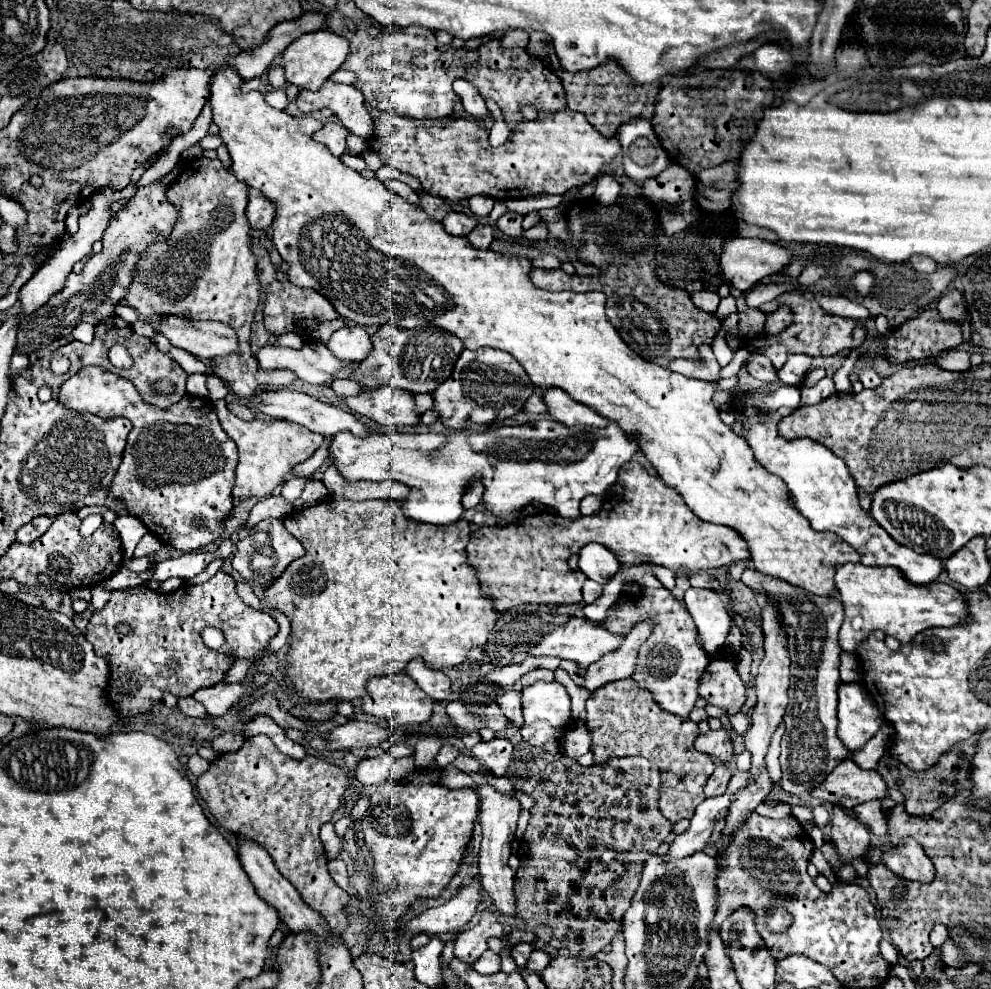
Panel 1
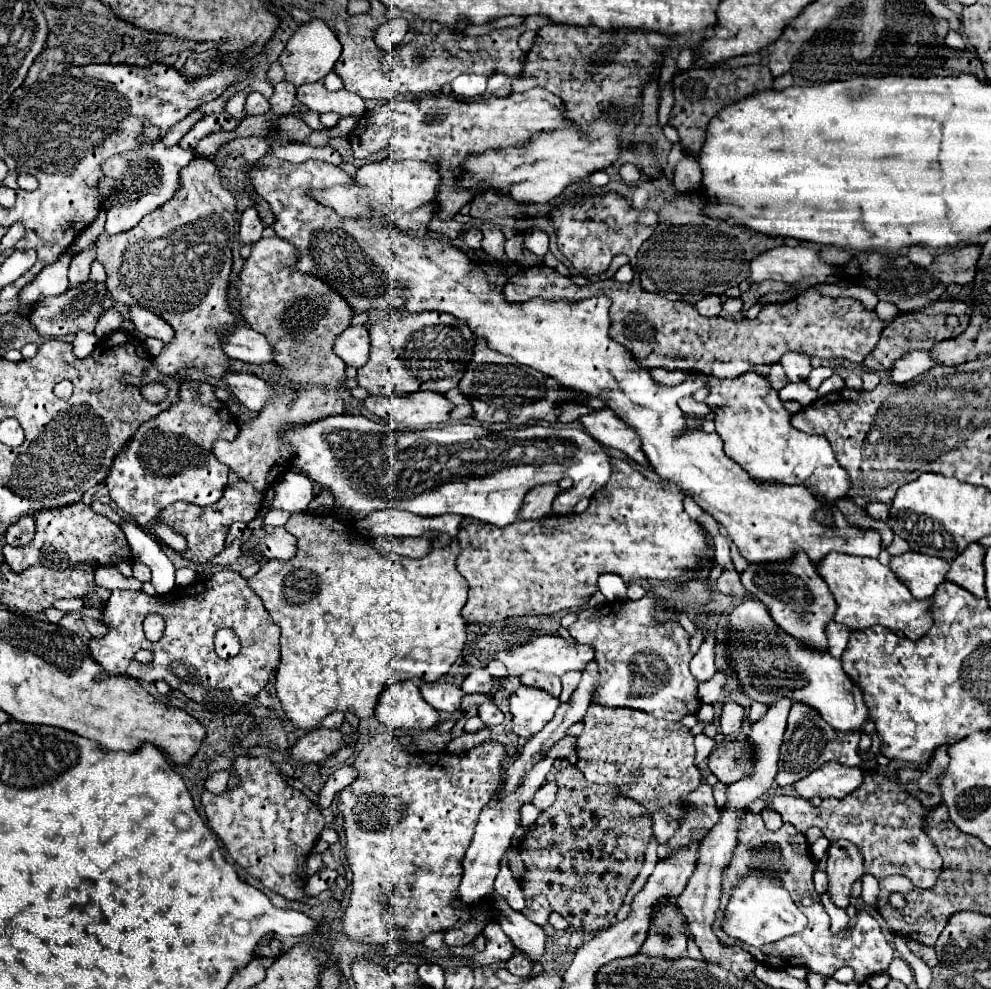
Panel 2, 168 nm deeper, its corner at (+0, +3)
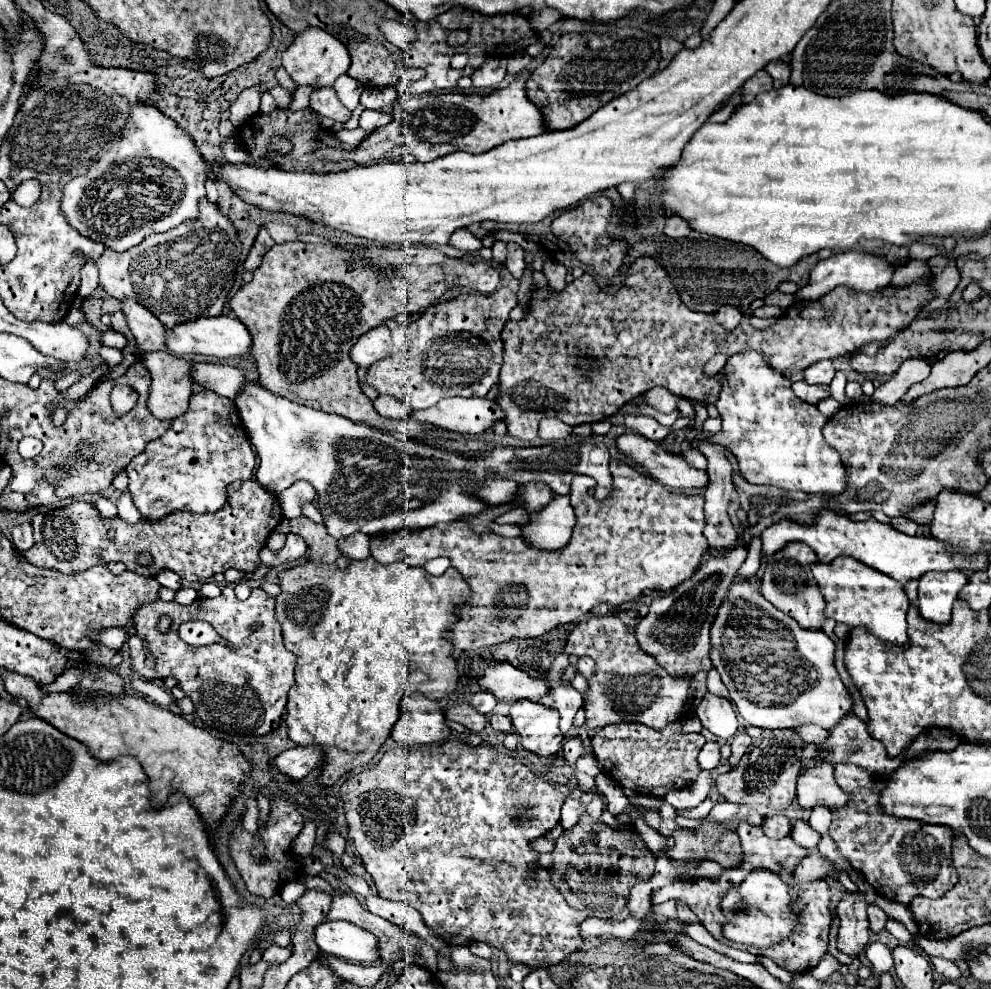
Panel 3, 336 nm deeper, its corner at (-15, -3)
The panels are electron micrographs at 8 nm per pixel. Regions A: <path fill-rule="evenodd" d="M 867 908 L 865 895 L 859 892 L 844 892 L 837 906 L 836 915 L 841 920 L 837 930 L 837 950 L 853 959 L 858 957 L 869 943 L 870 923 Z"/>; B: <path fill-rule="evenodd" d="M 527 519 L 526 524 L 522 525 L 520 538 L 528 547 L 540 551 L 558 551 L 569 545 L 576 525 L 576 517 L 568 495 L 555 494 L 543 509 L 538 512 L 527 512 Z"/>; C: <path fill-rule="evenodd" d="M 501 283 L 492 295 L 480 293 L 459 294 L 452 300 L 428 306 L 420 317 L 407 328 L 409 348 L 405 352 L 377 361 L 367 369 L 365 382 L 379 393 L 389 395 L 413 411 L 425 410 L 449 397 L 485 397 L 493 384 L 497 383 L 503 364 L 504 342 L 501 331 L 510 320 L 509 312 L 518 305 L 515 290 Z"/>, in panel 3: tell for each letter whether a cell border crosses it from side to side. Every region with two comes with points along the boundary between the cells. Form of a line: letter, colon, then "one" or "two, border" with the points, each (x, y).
A: one
B: one
C: one

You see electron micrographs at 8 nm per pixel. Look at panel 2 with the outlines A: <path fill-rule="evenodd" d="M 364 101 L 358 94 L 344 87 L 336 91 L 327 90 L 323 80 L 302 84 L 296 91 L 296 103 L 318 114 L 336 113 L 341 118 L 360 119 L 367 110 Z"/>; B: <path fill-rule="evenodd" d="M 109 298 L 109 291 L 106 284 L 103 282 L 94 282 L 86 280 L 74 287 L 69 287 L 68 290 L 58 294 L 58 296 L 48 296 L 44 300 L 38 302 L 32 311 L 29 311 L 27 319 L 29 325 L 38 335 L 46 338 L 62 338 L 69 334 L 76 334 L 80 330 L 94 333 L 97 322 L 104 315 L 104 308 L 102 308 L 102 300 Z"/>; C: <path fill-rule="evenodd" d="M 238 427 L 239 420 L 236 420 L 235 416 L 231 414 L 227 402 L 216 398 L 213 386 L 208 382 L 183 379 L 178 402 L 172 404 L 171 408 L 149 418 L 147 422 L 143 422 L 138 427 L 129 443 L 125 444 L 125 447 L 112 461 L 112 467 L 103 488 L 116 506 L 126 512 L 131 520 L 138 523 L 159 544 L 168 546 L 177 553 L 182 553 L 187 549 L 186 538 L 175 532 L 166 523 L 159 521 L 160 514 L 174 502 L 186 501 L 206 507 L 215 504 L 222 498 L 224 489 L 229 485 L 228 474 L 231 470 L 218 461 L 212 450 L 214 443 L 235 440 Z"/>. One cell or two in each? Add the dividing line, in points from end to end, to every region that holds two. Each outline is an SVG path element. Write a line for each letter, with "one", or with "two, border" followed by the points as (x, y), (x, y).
A: one
B: one
C: one

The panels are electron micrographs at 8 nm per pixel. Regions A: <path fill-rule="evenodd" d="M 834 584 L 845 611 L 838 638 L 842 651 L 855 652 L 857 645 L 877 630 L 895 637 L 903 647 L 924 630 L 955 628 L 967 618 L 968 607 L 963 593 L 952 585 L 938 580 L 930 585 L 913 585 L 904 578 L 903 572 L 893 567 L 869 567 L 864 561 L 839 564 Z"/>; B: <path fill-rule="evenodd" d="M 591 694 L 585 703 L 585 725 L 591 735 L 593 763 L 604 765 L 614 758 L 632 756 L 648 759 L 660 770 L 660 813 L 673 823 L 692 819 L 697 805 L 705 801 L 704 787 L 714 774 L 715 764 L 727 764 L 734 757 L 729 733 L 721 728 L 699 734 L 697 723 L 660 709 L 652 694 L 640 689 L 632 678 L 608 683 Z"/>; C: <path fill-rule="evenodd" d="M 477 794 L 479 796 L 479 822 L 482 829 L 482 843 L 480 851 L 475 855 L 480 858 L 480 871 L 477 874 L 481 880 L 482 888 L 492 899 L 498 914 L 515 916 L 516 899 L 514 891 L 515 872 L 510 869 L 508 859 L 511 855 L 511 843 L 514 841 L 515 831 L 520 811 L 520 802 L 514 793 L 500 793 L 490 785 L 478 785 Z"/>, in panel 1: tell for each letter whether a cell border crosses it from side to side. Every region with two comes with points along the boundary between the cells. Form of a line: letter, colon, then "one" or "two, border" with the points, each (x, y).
A: one
B: two, border (699, 734), (694, 740), (693, 746), (706, 753), (716, 762)
C: one

